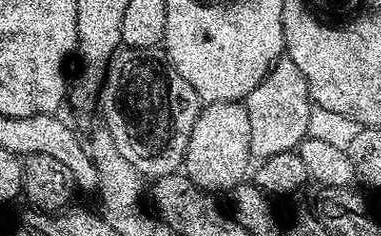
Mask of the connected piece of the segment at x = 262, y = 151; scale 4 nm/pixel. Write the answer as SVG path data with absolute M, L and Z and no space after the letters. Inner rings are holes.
M280 58L267 71L267 76L254 88L245 101L249 114L249 138L251 154L266 158L282 152L294 152L302 140L308 139L311 95L305 82L305 74L289 59Z

